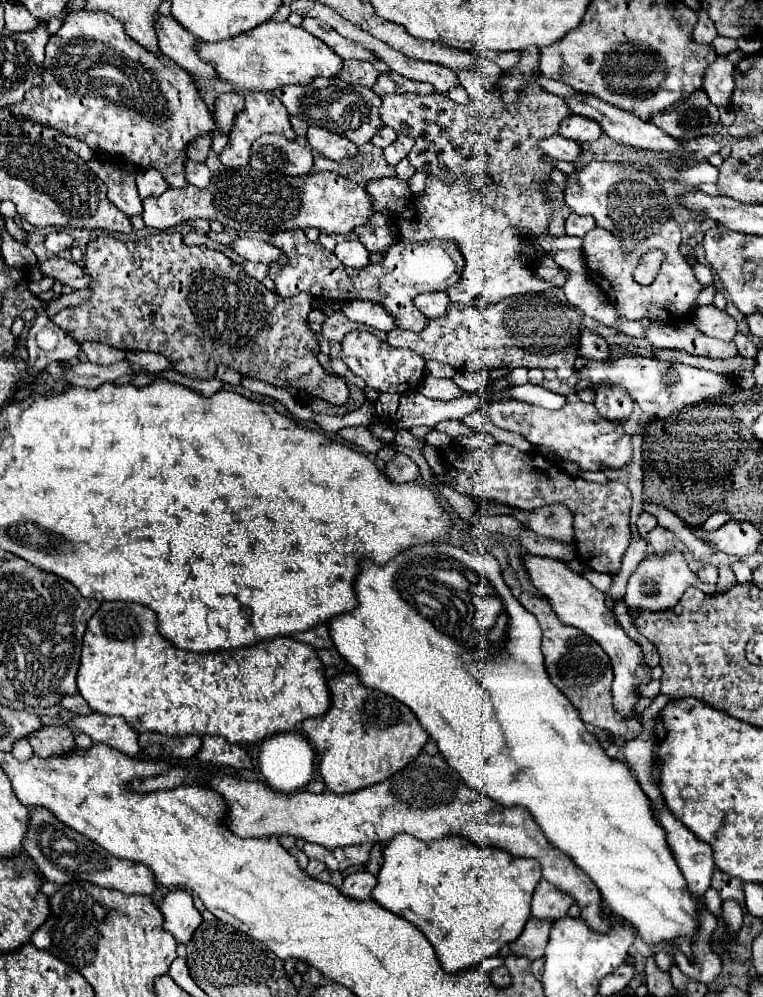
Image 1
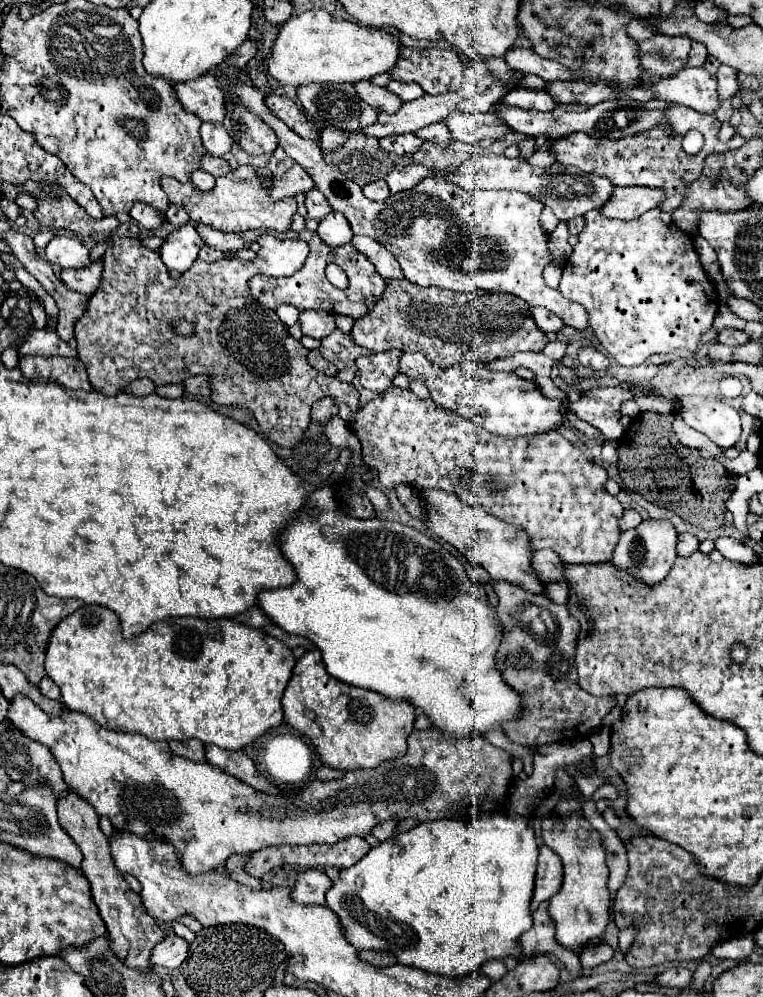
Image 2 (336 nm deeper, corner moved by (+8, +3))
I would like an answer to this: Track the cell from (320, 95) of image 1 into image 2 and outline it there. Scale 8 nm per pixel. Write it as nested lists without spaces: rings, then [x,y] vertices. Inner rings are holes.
[[[306,84],[306,86],[298,86],[298,100],[300,100],[302,110],[306,112],[306,116],[310,120],[322,122],[324,126],[330,126],[330,128],[356,132],[356,130],[362,130],[366,126],[372,126],[378,118],[378,110],[374,110],[372,106],[362,102],[362,98],[358,98],[352,84],[330,84],[330,86]]]

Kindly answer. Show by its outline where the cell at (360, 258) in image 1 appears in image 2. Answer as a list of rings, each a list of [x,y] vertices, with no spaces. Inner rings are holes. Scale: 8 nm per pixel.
[[[334,210],[330,214],[326,214],[326,218],[322,218],[322,222],[318,222],[316,232],[328,246],[348,244],[354,236],[354,232],[350,230],[350,224],[346,222],[346,216],[338,214]]]

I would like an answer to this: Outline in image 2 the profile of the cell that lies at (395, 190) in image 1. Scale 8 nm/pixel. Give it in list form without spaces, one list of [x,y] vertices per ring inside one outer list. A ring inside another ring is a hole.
[[[378,180],[378,182],[372,182],[372,184],[366,184],[362,188],[362,192],[370,198],[370,200],[386,200],[390,196],[390,190],[386,186],[384,180]]]

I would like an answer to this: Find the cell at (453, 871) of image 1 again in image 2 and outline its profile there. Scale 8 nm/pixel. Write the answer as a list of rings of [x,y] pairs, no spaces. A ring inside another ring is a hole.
[[[496,814],[490,818],[480,818],[480,820],[434,820],[434,822],[424,822],[414,826],[412,830],[398,832],[396,836],[380,842],[376,848],[372,848],[364,858],[360,858],[354,866],[342,868],[340,878],[332,882],[332,888],[326,892],[326,906],[334,910],[342,924],[342,932],[346,940],[356,948],[356,950],[376,950],[384,952],[390,950],[390,954],[396,956],[400,964],[420,968],[424,972],[440,974],[440,976],[466,976],[472,975],[480,970],[484,962],[494,960],[494,958],[506,958],[514,956],[520,958],[522,950],[518,948],[518,938],[530,930],[532,926],[532,914],[530,914],[530,900],[532,900],[532,888],[534,888],[534,874],[536,874],[536,864],[538,864],[538,844],[536,844],[536,834],[530,824],[532,820],[524,816],[504,816]]]

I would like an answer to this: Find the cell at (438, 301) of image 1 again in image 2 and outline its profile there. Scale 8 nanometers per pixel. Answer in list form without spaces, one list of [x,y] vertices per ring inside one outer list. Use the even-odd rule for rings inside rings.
[[[354,236],[352,244],[368,256],[368,260],[376,266],[376,270],[380,272],[382,278],[404,278],[402,268],[398,266],[398,260],[384,248],[380,246],[380,242],[374,242],[374,238],[366,238],[366,236]]]

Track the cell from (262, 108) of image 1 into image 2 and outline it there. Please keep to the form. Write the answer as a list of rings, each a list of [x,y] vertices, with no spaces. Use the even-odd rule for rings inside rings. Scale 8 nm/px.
[[[204,122],[202,128],[200,128],[200,134],[202,134],[202,142],[204,142],[204,148],[208,150],[208,154],[212,156],[224,156],[226,152],[230,152],[232,148],[232,138],[230,134],[226,132],[224,124],[212,124],[212,122]]]

